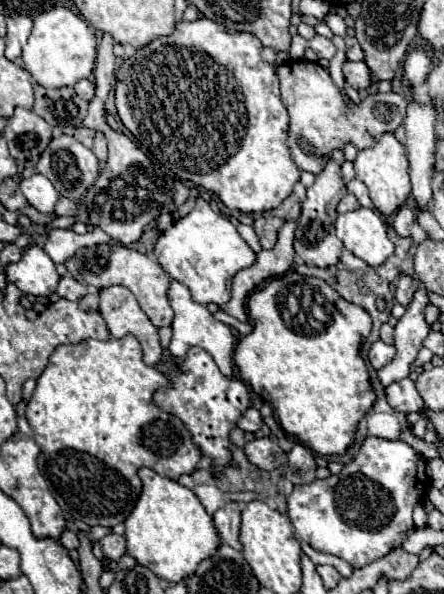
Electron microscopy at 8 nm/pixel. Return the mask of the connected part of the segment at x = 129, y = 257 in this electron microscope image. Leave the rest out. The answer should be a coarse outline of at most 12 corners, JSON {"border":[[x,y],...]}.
{"border":[[115,244],[65,262],[85,286],[129,288],[151,324],[173,320],[169,276],[149,256]]}

